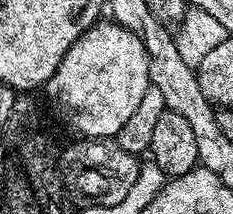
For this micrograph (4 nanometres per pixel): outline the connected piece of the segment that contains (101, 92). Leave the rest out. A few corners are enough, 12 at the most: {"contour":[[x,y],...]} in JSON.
{"contour":[[98,20],[43,93],[89,138],[116,139],[149,87],[143,40]]}

